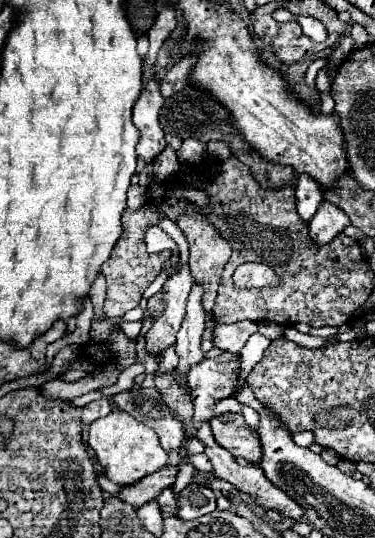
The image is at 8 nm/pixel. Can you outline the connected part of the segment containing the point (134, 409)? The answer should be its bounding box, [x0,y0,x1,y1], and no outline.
[113,388,185,452]

